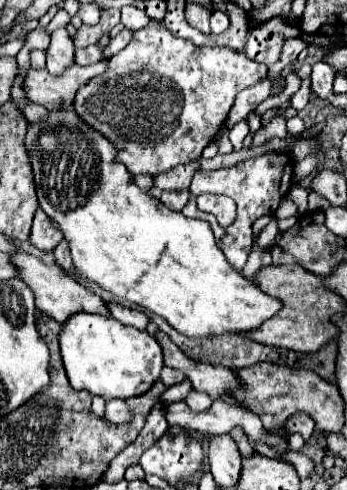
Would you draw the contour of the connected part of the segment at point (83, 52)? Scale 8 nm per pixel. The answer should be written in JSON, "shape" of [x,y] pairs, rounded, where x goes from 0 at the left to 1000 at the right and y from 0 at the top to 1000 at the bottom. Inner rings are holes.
{"shape":[[[259,92],[259,96],[242,96],[242,100],[219,100],[219,129],[225,133],[265,133],[265,129],[282,129],[294,116],[294,100],[282,92]]]}

